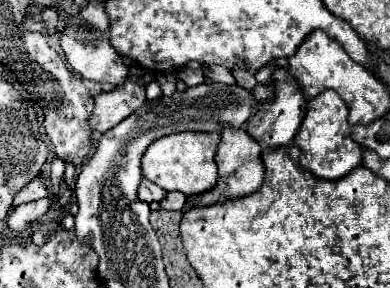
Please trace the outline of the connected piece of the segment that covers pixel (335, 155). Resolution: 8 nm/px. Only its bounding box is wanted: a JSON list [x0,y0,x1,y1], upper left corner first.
[294,90,362,180]

